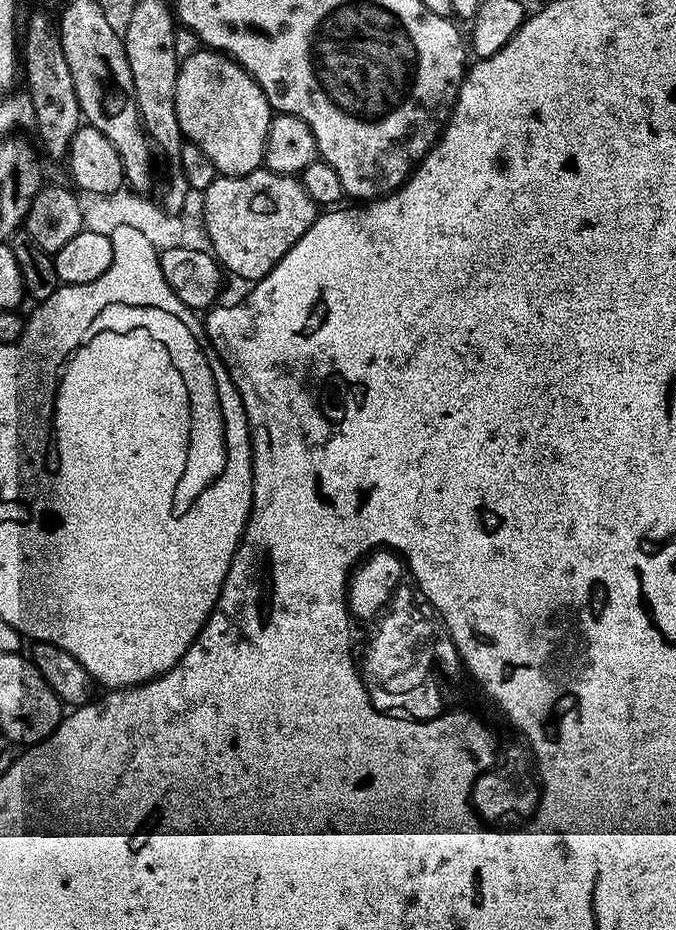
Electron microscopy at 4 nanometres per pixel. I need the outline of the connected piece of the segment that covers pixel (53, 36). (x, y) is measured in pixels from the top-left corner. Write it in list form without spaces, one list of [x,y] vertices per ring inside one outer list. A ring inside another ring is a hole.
[[[44,12],[34,13],[28,20],[28,29],[24,32],[24,78],[22,74],[22,80],[26,83],[26,91],[31,94],[32,101],[34,102],[34,114],[36,115],[36,126],[34,129],[35,135],[40,135],[40,142],[44,146],[45,150],[53,156],[54,159],[63,161],[68,154],[68,147],[70,146],[74,134],[82,127],[82,117],[80,114],[80,107],[78,106],[78,98],[74,94],[74,78],[70,78],[70,66],[66,66],[66,54],[62,54],[62,38],[60,37],[60,29],[57,21],[51,18]]]

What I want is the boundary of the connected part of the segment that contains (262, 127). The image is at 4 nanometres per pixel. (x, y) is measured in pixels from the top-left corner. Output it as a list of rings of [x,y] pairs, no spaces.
[[[211,50],[183,57],[174,102],[183,139],[198,146],[214,162],[217,173],[251,176],[263,165],[274,109],[256,79],[237,60]]]

